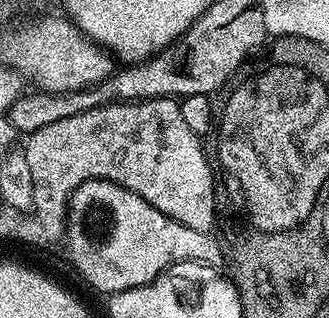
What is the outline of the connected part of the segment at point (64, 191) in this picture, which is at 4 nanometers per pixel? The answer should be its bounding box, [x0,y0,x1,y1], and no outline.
[23,99,217,238]

